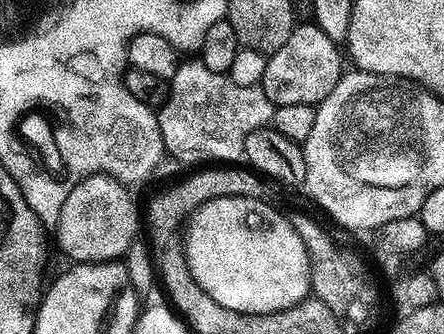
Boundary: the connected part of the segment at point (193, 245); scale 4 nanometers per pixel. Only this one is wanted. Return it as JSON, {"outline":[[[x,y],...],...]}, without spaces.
{"outline":[[[244,196],[220,197],[196,208],[185,224],[184,246],[188,269],[197,285],[227,309],[248,314],[272,314],[296,305],[311,292],[310,257],[304,241],[290,224],[289,218],[285,214],[282,216],[273,205],[270,201]]]}

